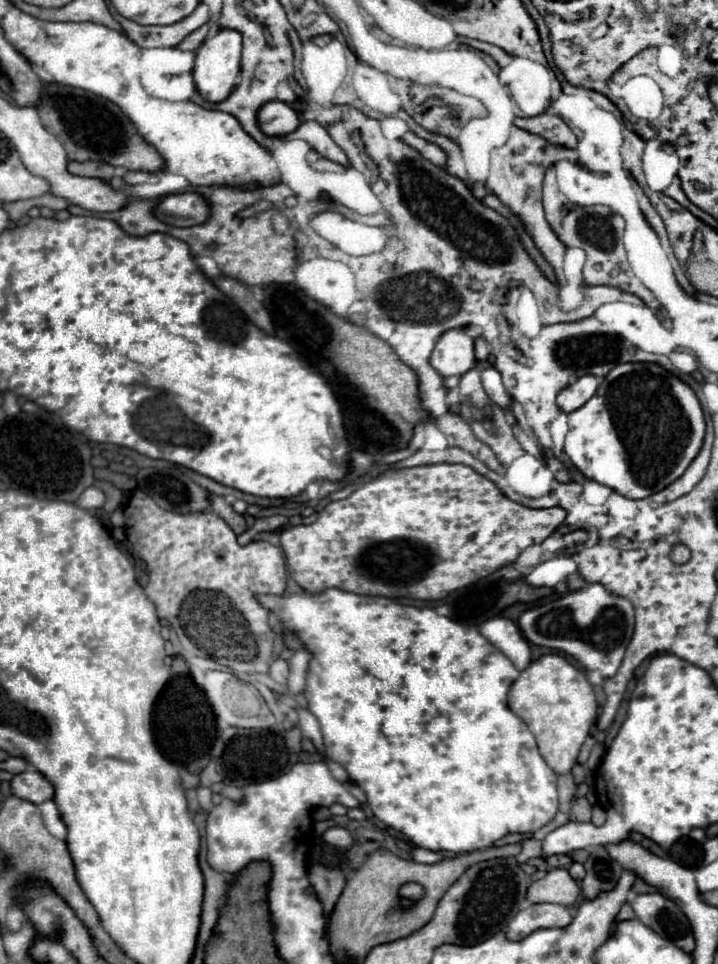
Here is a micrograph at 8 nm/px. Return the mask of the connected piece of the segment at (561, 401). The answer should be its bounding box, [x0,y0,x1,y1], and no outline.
[556,374,598,412]

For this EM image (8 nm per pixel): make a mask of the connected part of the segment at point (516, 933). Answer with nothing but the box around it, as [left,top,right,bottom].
[506,904,572,940]

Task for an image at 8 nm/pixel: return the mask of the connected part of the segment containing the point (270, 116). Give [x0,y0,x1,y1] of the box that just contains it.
[258,100,298,138]

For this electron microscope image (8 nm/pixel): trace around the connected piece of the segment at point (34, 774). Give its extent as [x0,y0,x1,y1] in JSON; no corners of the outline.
[10,770,54,804]

